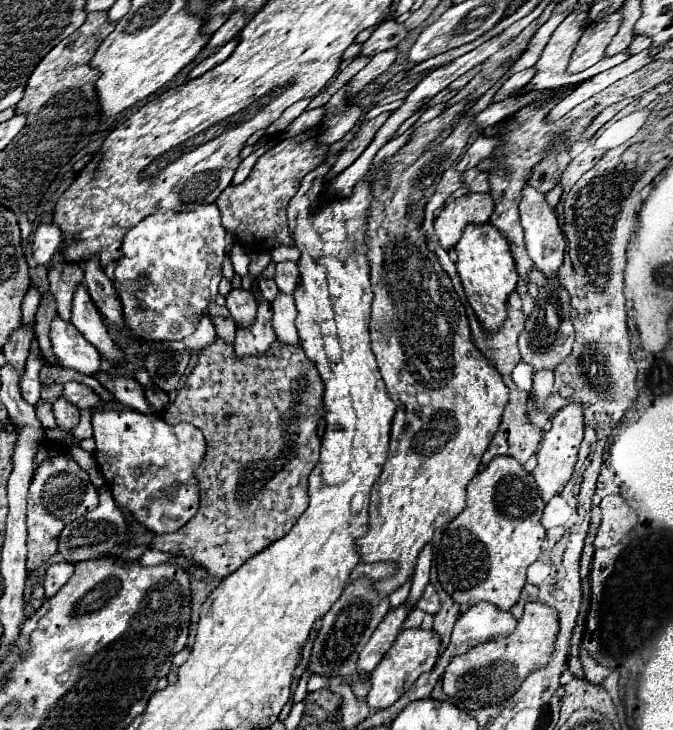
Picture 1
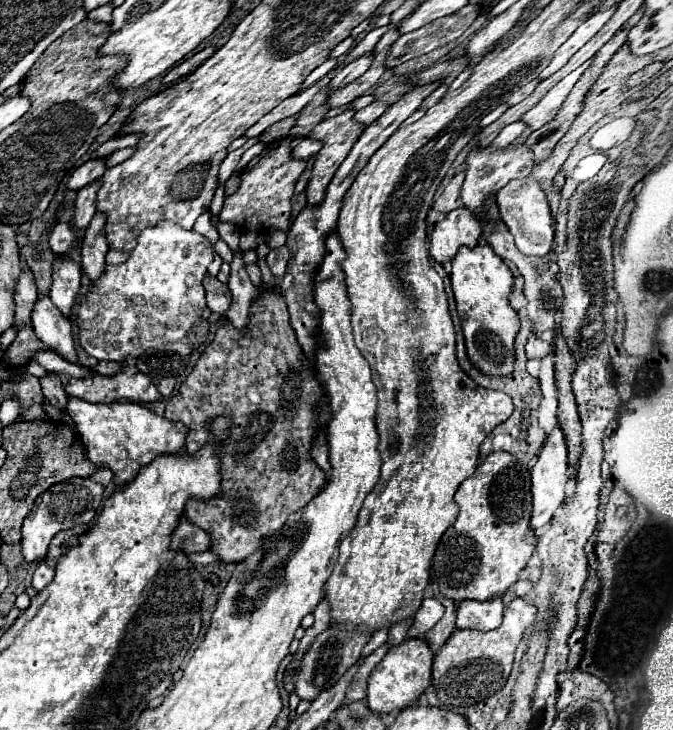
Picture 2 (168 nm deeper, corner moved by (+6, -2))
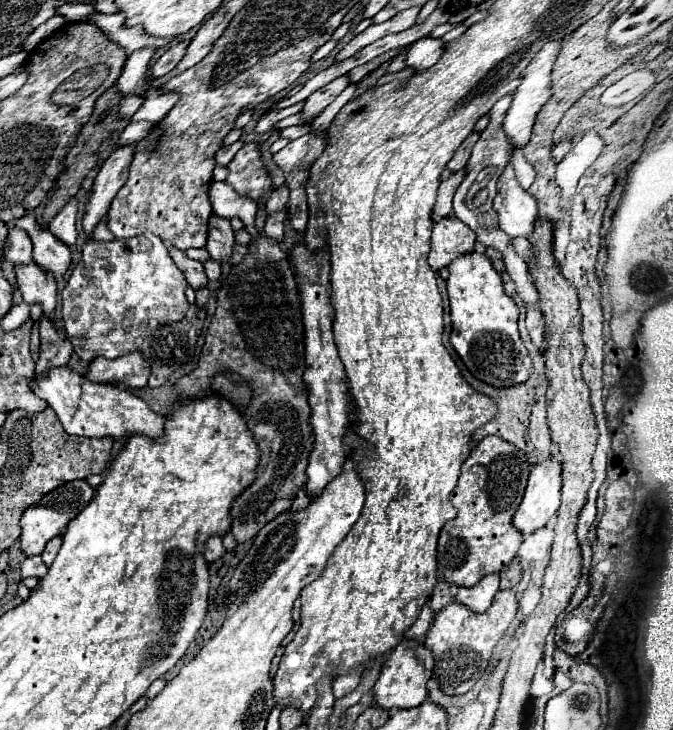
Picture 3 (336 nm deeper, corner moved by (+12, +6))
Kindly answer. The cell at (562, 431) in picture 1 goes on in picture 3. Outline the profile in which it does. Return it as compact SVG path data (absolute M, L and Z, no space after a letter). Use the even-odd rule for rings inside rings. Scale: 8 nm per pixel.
M556 458L532 466L522 504L512 518L516 530L520 530L522 534L530 534L548 524L548 520L560 506L560 474L562 470Z

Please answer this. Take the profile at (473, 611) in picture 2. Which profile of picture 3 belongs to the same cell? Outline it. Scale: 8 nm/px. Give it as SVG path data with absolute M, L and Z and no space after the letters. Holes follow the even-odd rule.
M488 574L484 580L480 580L476 586L472 588L458 588L458 602L462 602L464 606L468 606L474 612L486 612L492 604L494 594L498 592L498 582L500 576L498 574Z

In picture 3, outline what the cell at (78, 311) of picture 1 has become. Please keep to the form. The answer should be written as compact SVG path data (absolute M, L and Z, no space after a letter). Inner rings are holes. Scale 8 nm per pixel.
M36 212L17 219L16 222L12 222L12 226L24 228L30 234L32 244L34 244L34 260L42 268L50 270L56 278L68 270L70 260L72 260L68 246L64 242L56 240L56 236L48 228L42 228L38 224Z

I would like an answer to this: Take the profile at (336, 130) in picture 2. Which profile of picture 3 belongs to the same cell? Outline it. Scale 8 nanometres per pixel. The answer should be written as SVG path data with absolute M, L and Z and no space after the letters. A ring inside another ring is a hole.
M306 134L298 140L288 142L286 148L274 154L274 164L284 172L286 184L290 188L288 200L288 218L296 234L304 236L308 222L308 204L306 204L306 182L310 164L322 154L326 144L326 134Z

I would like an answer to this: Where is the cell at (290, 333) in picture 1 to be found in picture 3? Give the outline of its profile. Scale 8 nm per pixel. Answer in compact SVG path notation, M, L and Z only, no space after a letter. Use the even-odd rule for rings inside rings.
M214 182L210 190L210 202L216 216L222 218L240 218L246 226L246 231L253 239L259 238L260 234L255 226L256 202L250 198L244 198L236 194L226 182Z

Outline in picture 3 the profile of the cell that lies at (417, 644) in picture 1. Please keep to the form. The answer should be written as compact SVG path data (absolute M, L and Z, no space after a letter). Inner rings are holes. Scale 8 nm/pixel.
M402 640L386 658L380 676L372 688L376 704L390 710L390 708L414 708L416 704L422 704L428 696L426 682L432 676L432 652L416 642L416 640Z

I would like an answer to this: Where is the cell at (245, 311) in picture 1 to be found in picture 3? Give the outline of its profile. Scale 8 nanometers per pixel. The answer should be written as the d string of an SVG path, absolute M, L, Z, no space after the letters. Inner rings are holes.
M168 246L168 252L170 252L170 258L174 260L174 264L184 272L184 276L186 276L186 280L188 280L188 284L190 284L192 288L202 288L202 286L206 286L208 278L206 278L206 274L204 274L202 262L188 258L186 252L182 252L182 250L174 248L174 246Z

